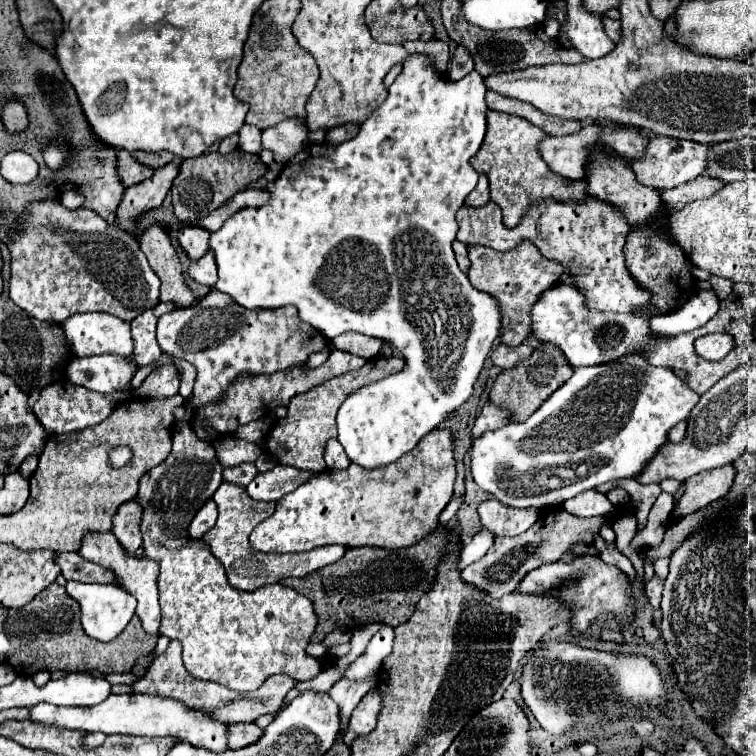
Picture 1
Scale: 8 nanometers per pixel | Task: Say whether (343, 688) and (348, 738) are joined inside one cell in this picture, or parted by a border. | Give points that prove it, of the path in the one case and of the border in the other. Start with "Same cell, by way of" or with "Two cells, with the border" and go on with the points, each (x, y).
Two cells, with the border (341, 734), (346, 731), (350, 716), (358, 707), (360, 700), (370, 690), (376, 688)

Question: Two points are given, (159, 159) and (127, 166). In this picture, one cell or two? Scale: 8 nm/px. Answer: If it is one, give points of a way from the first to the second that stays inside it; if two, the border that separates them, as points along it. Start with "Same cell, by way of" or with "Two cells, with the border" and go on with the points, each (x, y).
Two cells, with the border (132, 153), (132, 156), (136, 159), (136, 162), (139, 162), (140, 164), (146, 166), (146, 168), (151, 168), (155, 171)

